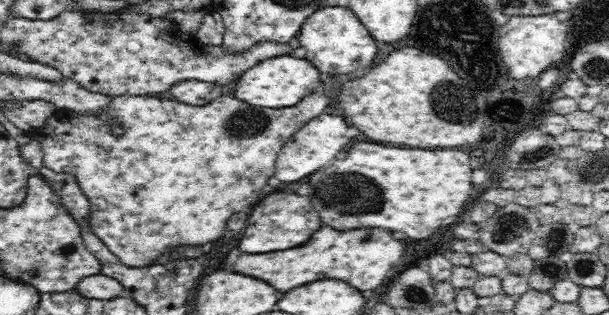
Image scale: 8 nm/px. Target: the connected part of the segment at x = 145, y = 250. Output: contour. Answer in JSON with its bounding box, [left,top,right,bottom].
[27,95,328,267]

